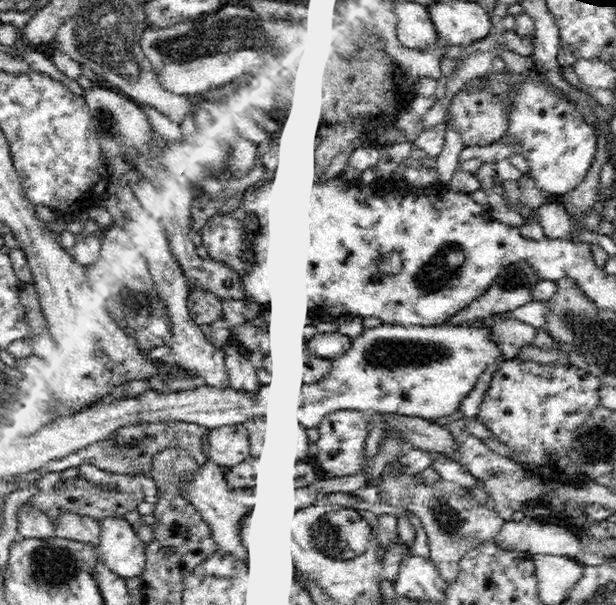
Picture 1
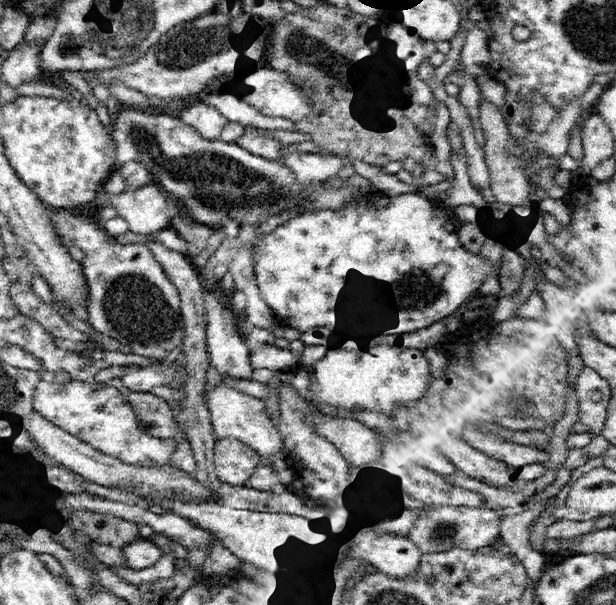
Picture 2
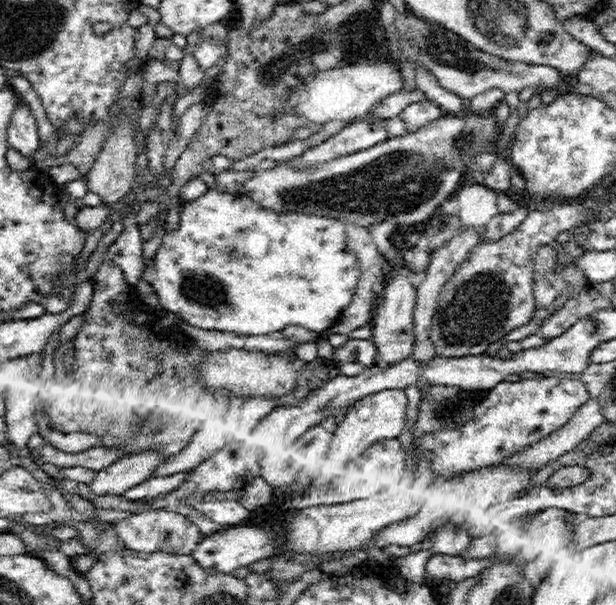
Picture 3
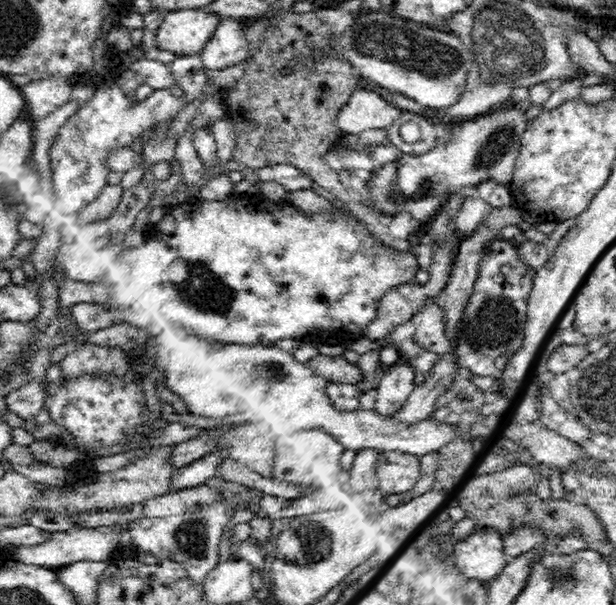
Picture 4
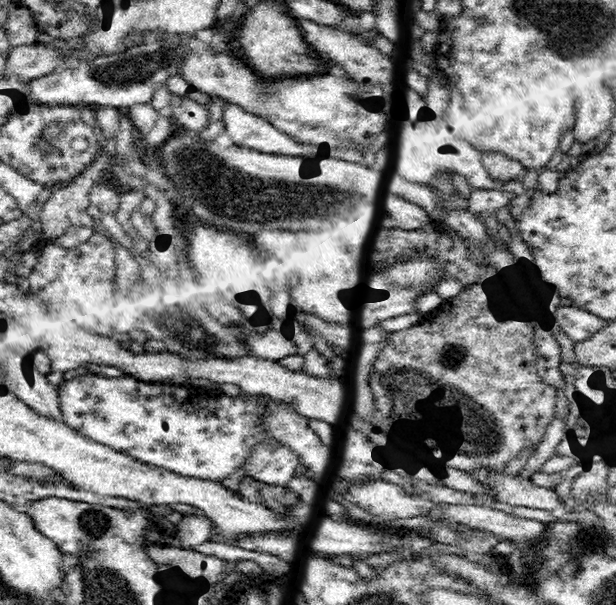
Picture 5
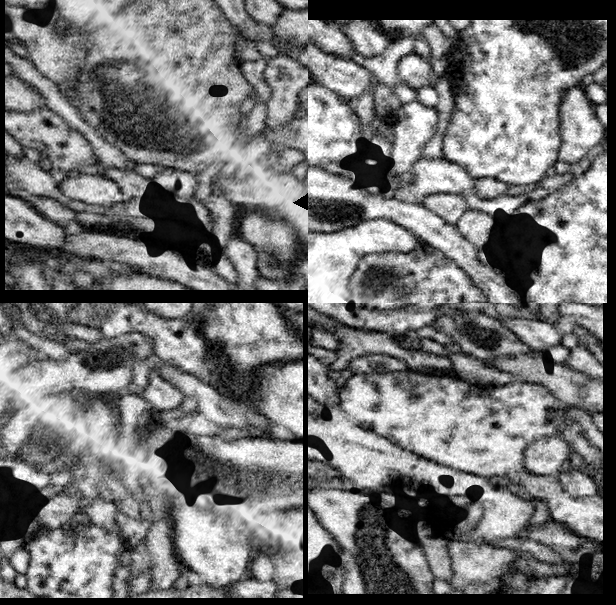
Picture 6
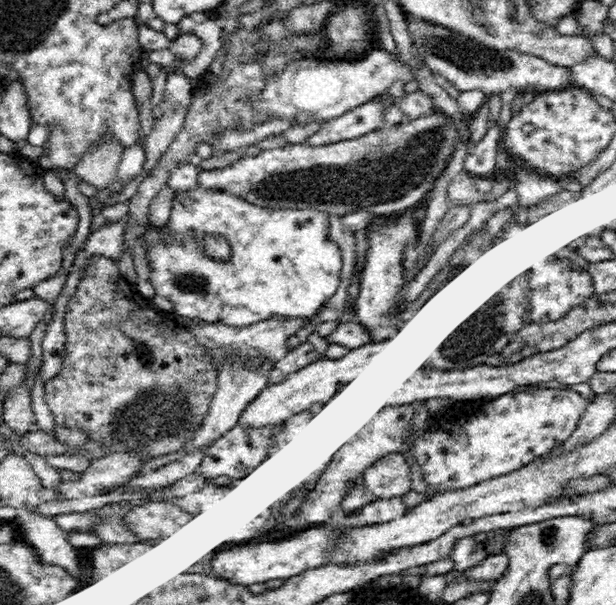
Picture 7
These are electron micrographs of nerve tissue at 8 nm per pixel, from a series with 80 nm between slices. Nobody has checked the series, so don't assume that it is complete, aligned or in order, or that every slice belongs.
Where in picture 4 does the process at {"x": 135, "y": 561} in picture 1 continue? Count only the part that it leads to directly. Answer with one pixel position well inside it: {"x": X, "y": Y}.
{"x": 479, "y": 559}

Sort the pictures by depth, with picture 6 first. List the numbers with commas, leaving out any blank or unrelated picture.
6, 5, 7, 3, 2, 4, 1

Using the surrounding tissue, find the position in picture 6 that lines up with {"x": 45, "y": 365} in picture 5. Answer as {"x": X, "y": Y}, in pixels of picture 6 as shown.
{"x": 330, "y": 361}

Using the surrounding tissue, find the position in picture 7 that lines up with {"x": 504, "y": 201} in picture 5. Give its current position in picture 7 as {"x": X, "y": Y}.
{"x": 98, "y": 198}

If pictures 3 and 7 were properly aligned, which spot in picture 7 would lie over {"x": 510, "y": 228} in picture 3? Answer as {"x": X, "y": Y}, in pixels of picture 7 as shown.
{"x": 493, "y": 213}

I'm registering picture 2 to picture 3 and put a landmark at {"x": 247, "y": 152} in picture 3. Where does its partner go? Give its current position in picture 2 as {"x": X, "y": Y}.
{"x": 370, "y": 155}

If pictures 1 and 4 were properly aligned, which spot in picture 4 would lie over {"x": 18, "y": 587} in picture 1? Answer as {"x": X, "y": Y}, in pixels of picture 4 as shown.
{"x": 595, "y": 596}

